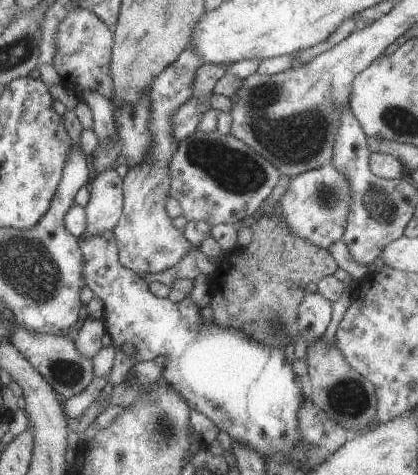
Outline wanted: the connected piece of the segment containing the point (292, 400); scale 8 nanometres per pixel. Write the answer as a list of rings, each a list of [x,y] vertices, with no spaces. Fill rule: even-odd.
[[[111,231],[92,236],[81,235],[77,239],[82,253],[84,285],[103,304],[102,321],[114,348],[113,364],[106,377],[108,384],[114,386],[125,383],[125,374],[133,365],[132,362],[162,356],[162,378],[181,395],[188,408],[204,414],[218,430],[226,432],[238,444],[256,450],[263,458],[270,458],[270,454],[284,456],[288,446],[300,440],[296,412],[305,399],[300,391],[298,376],[292,372],[292,365],[284,358],[283,348],[268,348],[244,336],[236,328],[220,328],[213,322],[204,322],[204,318],[200,316],[200,309],[190,300],[189,294],[178,303],[172,303],[168,297],[154,296],[143,279],[120,264],[116,240]],[[122,344],[132,344],[136,348],[136,354],[126,356],[122,352]]]

